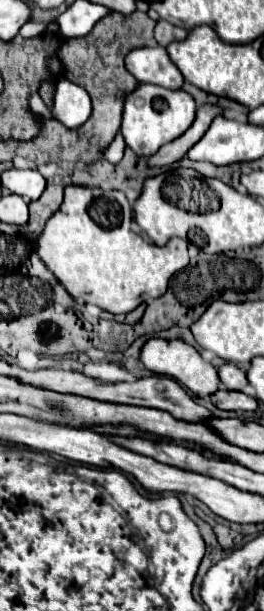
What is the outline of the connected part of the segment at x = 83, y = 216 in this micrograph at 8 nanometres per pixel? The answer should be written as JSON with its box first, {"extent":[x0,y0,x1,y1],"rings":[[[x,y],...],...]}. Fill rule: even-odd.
{"extent":[37,185,189,313],"rings":[[[69,185],[65,187],[65,201],[61,209],[47,221],[43,235],[37,239],[37,253],[67,289],[75,301],[93,303],[109,313],[129,313],[145,299],[157,299],[167,291],[169,279],[189,263],[187,243],[173,237],[165,247],[143,241],[141,235],[131,233],[131,205],[121,191],[103,191],[91,187]]]}

